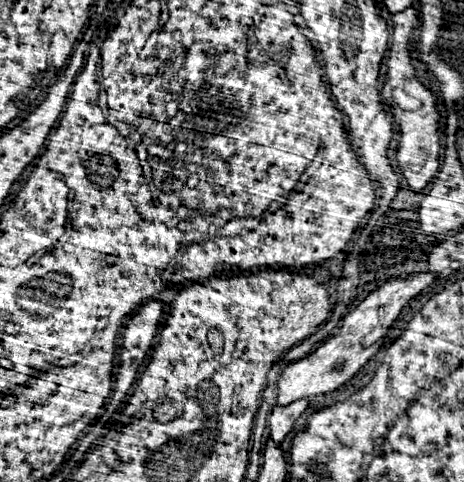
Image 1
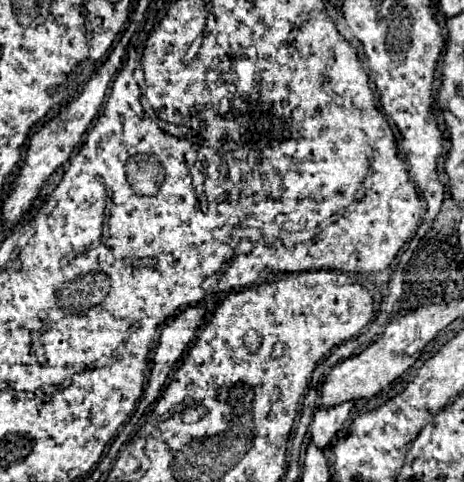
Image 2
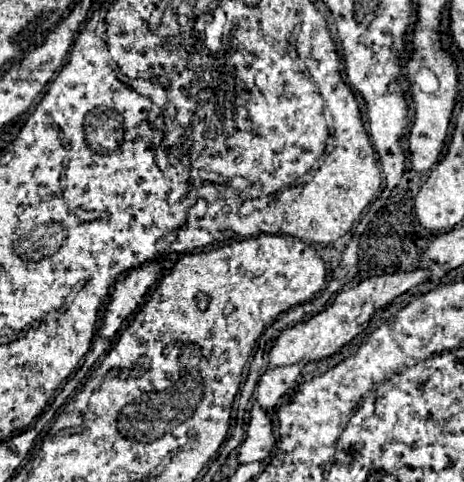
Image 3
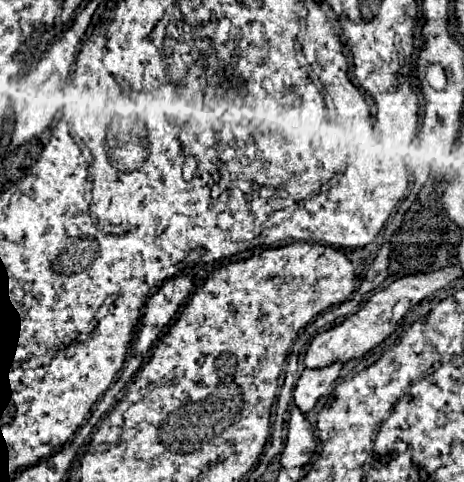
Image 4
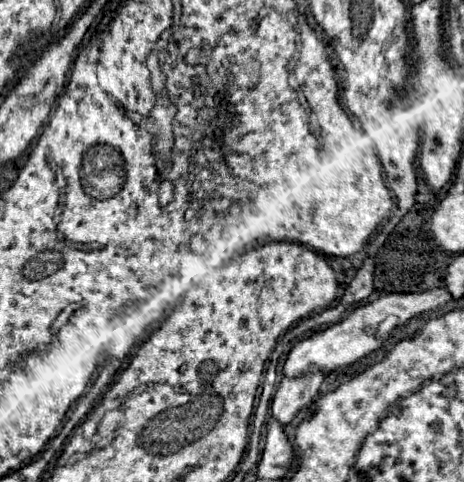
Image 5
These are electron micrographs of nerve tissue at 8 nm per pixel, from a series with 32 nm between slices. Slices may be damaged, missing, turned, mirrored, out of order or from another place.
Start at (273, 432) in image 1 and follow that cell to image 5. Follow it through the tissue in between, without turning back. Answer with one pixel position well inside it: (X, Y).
(293, 393)

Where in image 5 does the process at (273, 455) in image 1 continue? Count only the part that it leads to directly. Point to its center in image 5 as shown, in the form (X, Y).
(279, 460)

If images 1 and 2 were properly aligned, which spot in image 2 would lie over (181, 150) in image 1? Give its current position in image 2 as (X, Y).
(233, 159)

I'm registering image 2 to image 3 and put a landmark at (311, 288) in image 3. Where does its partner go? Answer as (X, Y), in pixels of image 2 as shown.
(360, 321)

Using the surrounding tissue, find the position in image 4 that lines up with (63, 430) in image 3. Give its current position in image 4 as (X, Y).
(101, 446)

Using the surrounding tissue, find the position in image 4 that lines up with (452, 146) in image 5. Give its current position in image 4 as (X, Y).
(453, 122)

